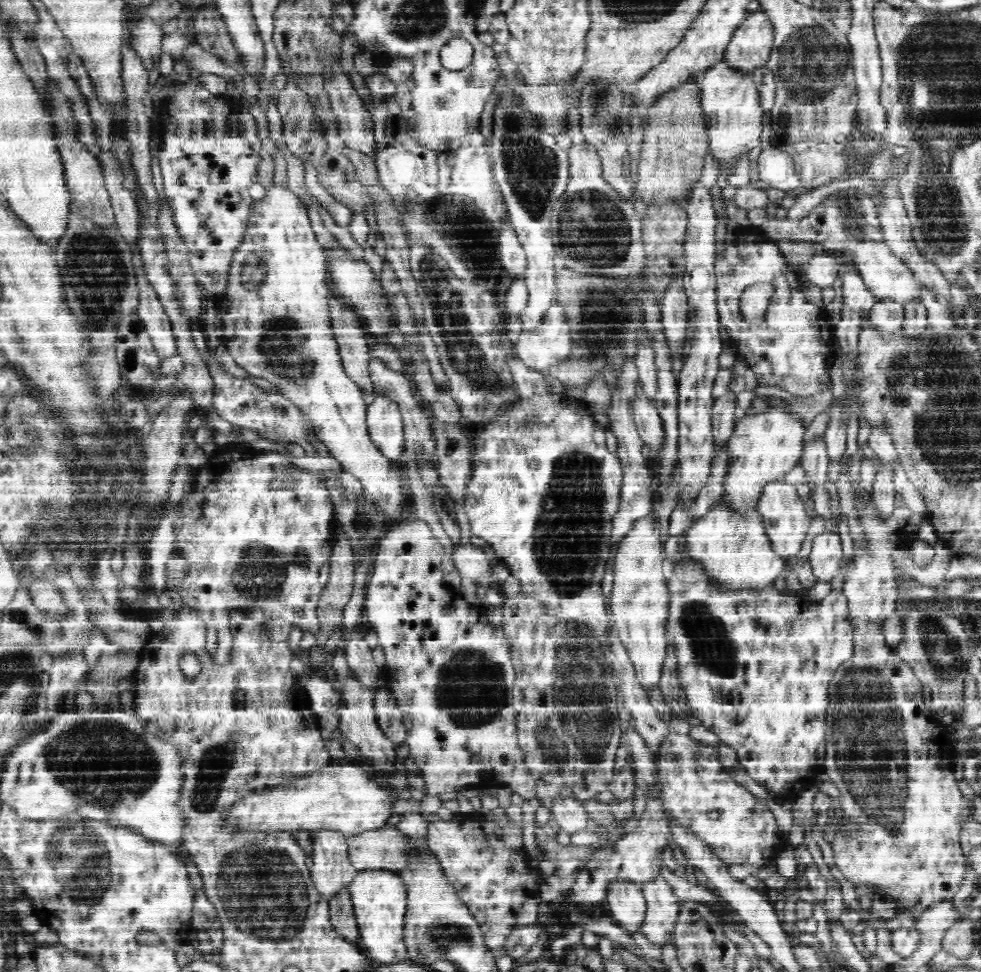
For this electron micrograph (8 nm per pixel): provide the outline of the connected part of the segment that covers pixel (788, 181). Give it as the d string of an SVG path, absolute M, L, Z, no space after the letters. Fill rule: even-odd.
M775 145L762 149L756 160L755 169L760 179L776 190L791 194L801 185L793 158Z

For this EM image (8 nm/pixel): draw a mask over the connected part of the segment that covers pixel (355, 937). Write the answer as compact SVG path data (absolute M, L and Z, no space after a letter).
M347 890L329 902L331 924L344 940L361 947L362 935Z

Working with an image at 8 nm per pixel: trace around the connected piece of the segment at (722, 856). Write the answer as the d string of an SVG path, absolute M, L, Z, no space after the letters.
M687 732L670 733L661 752L662 805L672 827L691 832L726 866L768 866L788 848L788 832L778 826L766 800L736 782L718 756L706 756L702 742L696 742Z

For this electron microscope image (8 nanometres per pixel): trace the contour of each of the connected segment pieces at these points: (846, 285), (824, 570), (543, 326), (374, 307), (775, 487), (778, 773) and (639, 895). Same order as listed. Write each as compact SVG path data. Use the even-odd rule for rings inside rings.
M840 258L839 272L844 306L842 306L842 316L838 324L838 336L842 346L846 346L848 352L856 354L862 326L876 298L866 290L857 264L852 260Z
M825 530L812 540L810 565L820 582L831 581L844 569L844 544L838 531Z
M552 304L536 326L520 328L516 348L522 358L528 358L526 364L538 370L549 368L550 364L564 358L570 348L570 336L562 308Z
M332 234L332 240L324 244L323 253L325 256L325 265L328 268L330 282L334 286L336 296L358 316L360 326L364 334L372 342L390 342L392 332L398 330L400 320L398 320L398 308L394 302L394 294L390 296L380 282L380 274L370 266L366 258L358 258L352 254L348 245L344 245L336 235Z
M776 480L775 483L768 484L764 496L760 498L757 510L761 516L764 532L772 547L772 552L785 561L797 557L804 540L806 540L811 519L806 513L802 498L796 492L795 485L783 480Z
M675 561L675 578L671 580L671 603L670 614L667 624L667 634L669 639L676 641L676 649L678 649L678 659L680 659L680 679L682 685L686 687L686 695L690 705L694 707L694 716L702 720L702 724L711 728L712 732L718 734L721 743L730 744L737 754L737 758L746 768L750 777L765 787L774 795L781 797L795 798L801 791L801 784L804 780L811 779L810 770L812 766L818 764L818 748L824 742L824 734L826 734L826 726L824 726L824 716L826 716L826 694L828 694L828 682L834 676L834 670L850 660L854 656L854 639L850 605L848 605L848 597L844 590L832 590L821 602L812 602L811 604L801 604L799 596L786 596L785 592L777 590L762 591L740 591L740 592L712 592L707 585L707 580L703 573L695 564L680 563ZM764 640L766 640L766 654L752 654L754 650L764 650Z
M614 884L608 894L607 908L610 920L633 936L642 928L647 912L644 891L631 884Z

